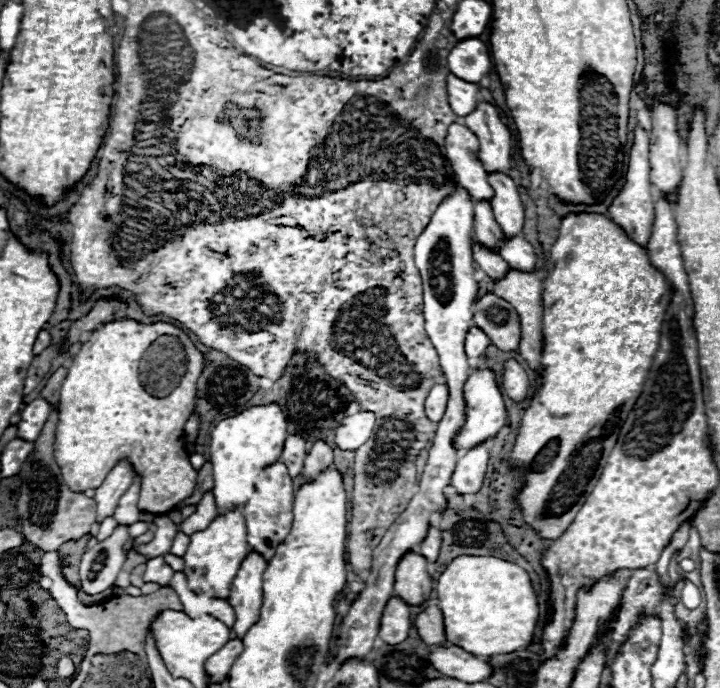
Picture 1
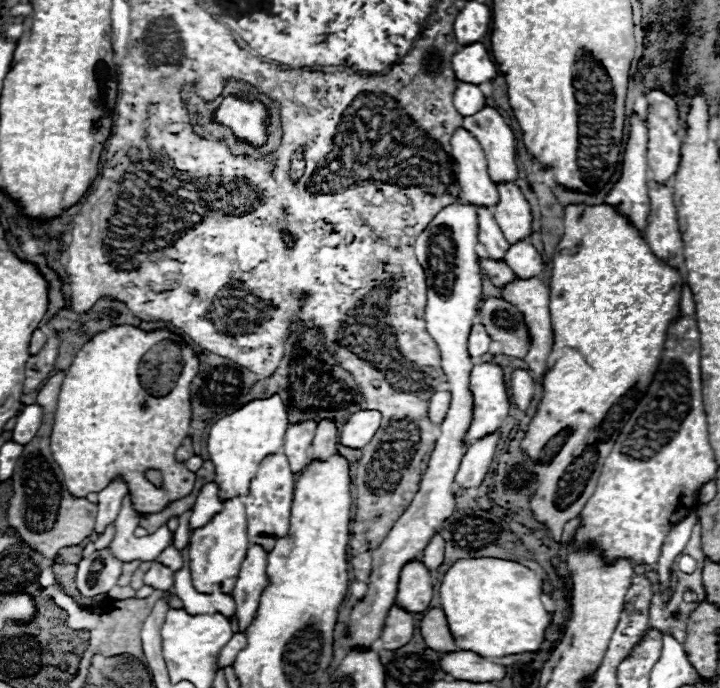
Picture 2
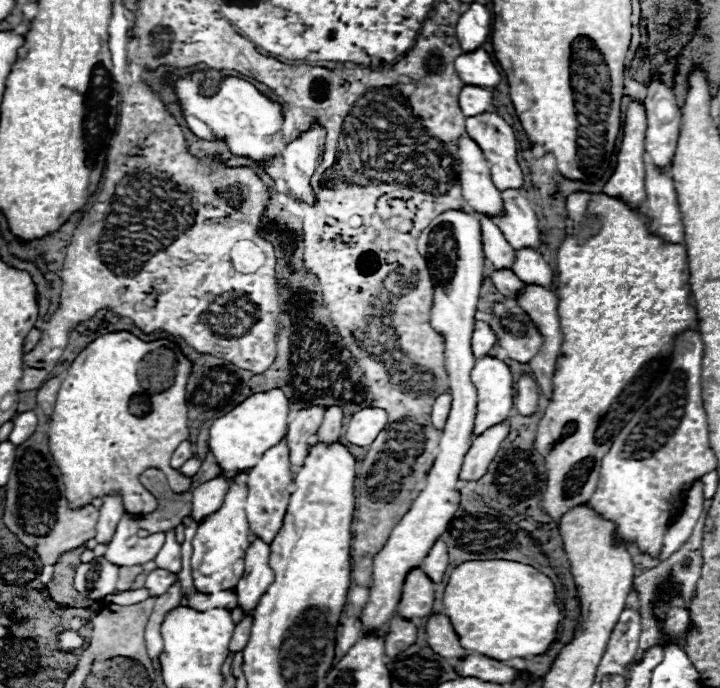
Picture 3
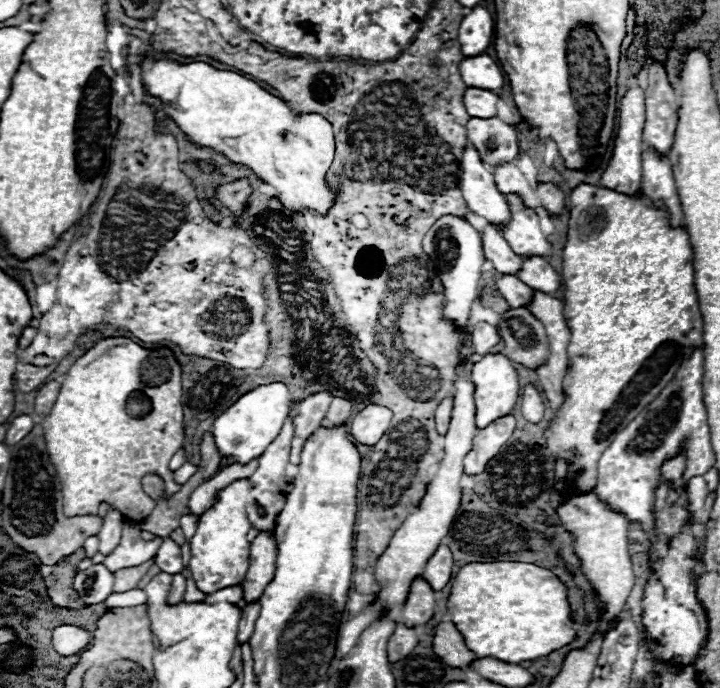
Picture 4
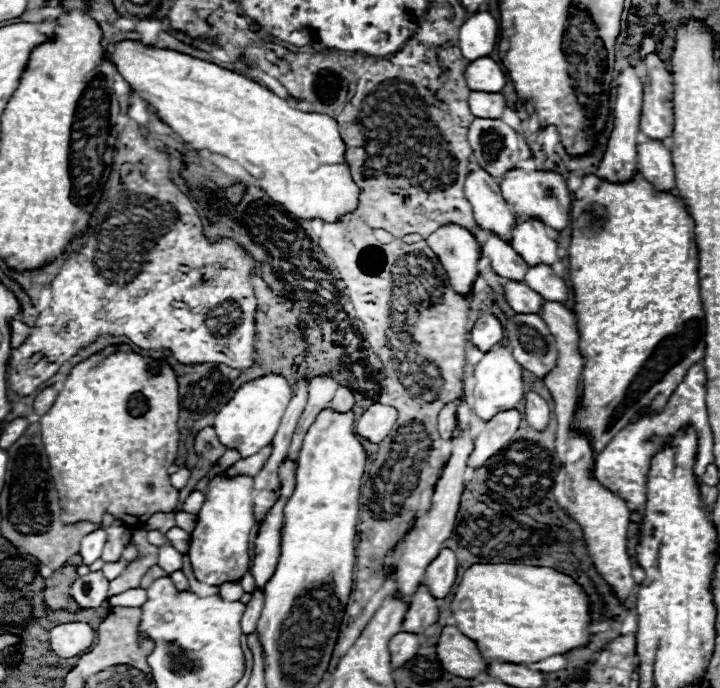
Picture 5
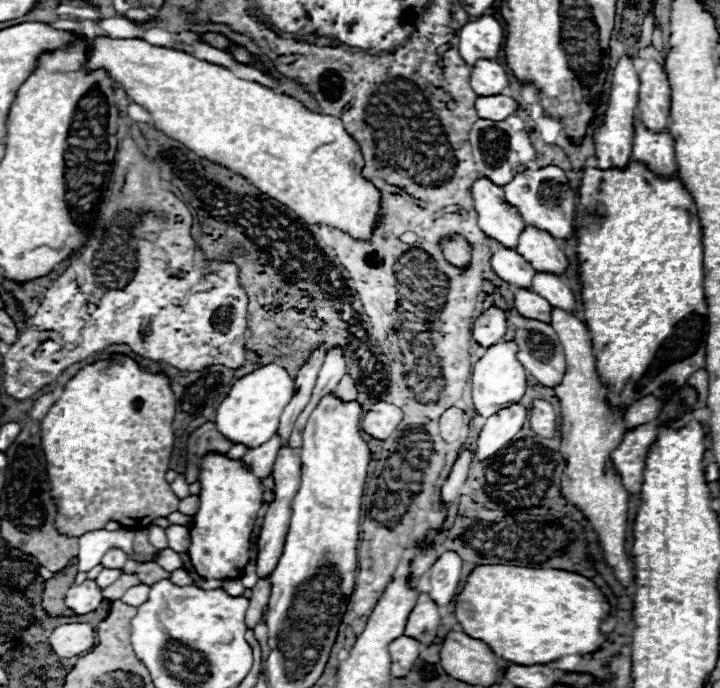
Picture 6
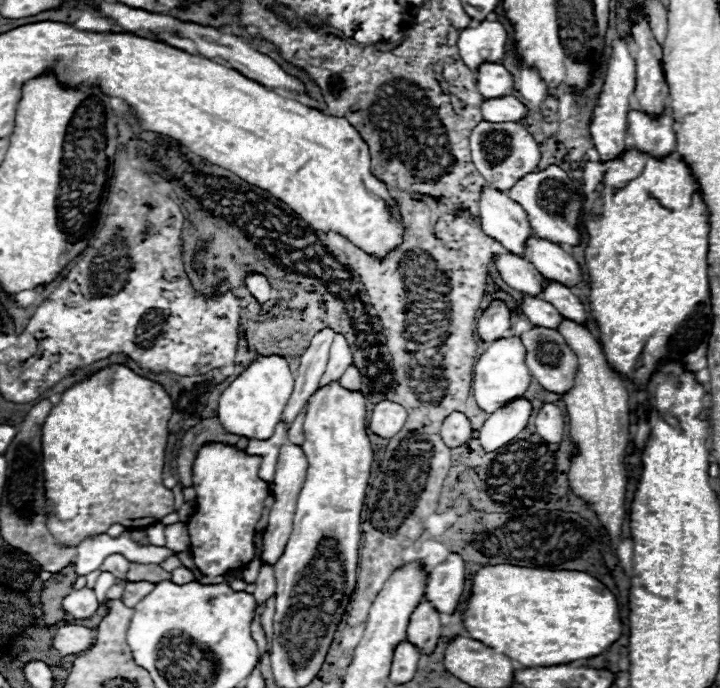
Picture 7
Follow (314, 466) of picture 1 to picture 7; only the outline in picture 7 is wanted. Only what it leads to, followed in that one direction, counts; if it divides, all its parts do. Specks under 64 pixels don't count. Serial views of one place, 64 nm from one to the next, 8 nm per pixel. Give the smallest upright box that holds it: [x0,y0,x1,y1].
[340,364,362,390]

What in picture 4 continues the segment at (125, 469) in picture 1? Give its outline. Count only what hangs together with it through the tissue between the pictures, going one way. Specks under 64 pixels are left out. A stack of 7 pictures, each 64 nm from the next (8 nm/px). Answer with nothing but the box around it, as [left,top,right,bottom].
[98,510,124,556]

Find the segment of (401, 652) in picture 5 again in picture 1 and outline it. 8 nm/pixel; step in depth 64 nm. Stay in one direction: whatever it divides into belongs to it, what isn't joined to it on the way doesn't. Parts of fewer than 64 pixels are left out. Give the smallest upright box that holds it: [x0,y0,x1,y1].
[380,598,412,644]

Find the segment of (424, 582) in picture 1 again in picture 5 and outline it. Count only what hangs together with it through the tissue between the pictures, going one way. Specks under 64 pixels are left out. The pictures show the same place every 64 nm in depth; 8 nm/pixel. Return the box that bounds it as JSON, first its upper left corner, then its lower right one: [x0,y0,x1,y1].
[404,588,438,634]

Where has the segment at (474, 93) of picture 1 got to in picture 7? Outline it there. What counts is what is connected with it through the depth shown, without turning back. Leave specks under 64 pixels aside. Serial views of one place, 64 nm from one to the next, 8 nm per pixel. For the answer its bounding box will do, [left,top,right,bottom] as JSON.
[482,96,528,122]

